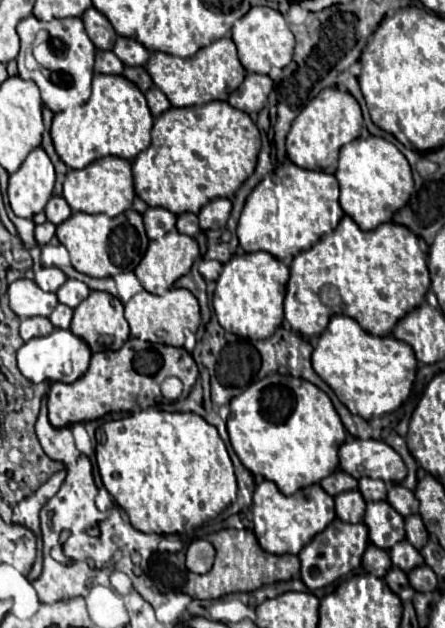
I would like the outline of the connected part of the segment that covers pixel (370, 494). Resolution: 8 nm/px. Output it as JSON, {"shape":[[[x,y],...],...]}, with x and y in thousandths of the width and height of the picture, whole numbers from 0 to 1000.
{"shape":[[[813,758],[804,780],[813,783],[813,790],[818,790],[822,799],[836,799],[836,796],[867,796],[867,774],[863,774],[858,764],[840,764],[840,761]]]}

